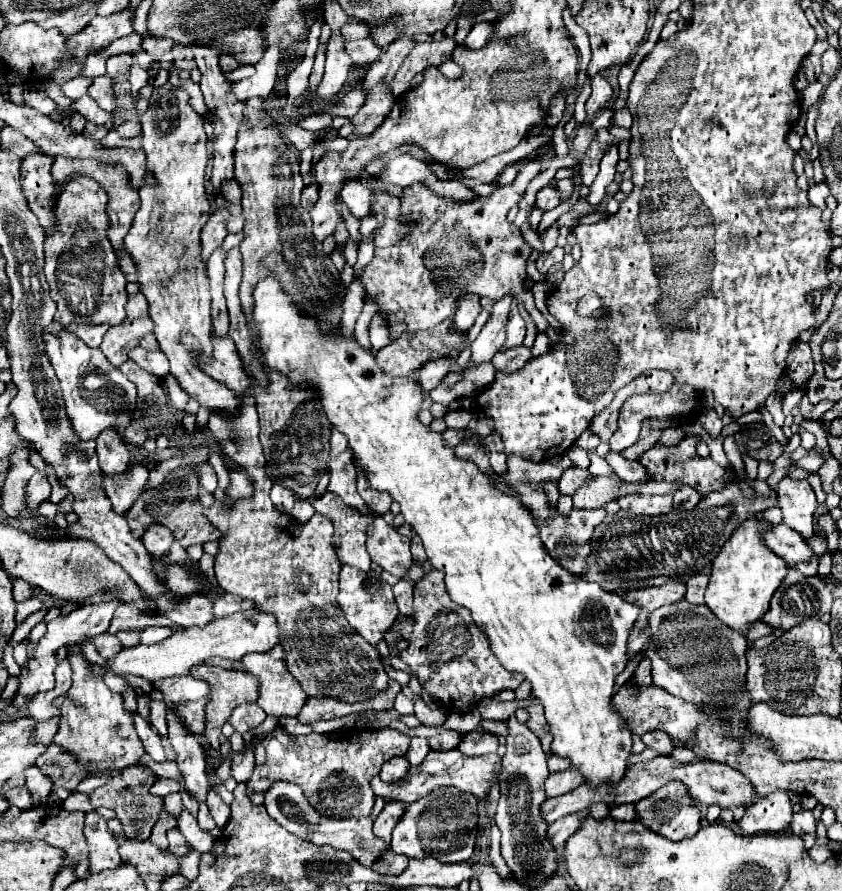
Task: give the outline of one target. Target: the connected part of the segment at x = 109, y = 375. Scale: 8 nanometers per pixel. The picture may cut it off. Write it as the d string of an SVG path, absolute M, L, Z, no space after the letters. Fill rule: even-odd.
M56 320L50 326L42 328L42 342L44 342L44 352L50 360L50 364L54 366L58 380L60 380L68 418L70 418L80 440L96 438L106 428L126 426L126 424L132 422L132 416L134 416L134 410L136 410L136 386L116 366L112 368L110 362L106 362L100 348L88 348L76 334L68 332L66 326L62 322L56 322Z

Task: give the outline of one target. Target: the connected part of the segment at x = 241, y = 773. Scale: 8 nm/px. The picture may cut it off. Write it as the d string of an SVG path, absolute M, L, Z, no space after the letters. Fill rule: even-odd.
M246 746L248 750L232 754L232 778L238 782L246 782L252 776L254 770L254 750Z

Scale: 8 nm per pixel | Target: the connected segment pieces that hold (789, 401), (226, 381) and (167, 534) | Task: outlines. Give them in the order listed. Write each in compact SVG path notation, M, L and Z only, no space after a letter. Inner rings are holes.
M792 390L792 392L788 392L786 396L784 396L784 400L782 400L782 412L788 416L790 412L792 412L792 408L796 406L796 404L800 404L800 400L802 400L802 390Z
M214 334L212 338L214 338L214 358L210 362L202 362L202 370L206 370L206 374L210 374L214 380L230 388L236 396L246 394L252 384L252 378L244 372L234 340L230 336L220 338Z
M150 524L142 534L142 542L156 560L162 560L164 556L168 556L170 544L174 542L174 534L162 524Z

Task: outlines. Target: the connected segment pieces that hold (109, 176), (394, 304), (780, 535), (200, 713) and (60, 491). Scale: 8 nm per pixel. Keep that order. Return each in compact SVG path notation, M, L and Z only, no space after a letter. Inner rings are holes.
M58 158L58 160L56 160L56 176L64 176L64 178L56 178L58 182L64 182L72 174L84 174L84 176L90 176L92 180L96 180L106 190L106 194L108 194L108 220L110 220L108 238L112 240L116 252L120 248L124 248L124 236L126 236L126 232L128 232L128 228L132 224L132 218L134 218L134 214L138 212L138 206L140 206L138 190L130 186L128 174L122 172L122 168L118 168L118 166L108 166L108 164L104 164L104 162L96 160L96 158L86 158L86 160L66 160L66 158Z
M522 166L518 178L510 186L468 202L440 198L423 184L410 184L404 190L398 222L414 224L414 228L394 246L378 248L360 276L360 282L366 288L366 300L374 300L378 308L388 314L392 338L398 338L402 332L436 326L456 312L458 300L466 294L500 300L514 292L538 328L542 332L548 330L548 322L544 324L544 316L534 306L532 292L522 290L532 248L526 244L520 229L507 219L508 210L518 204L520 194L534 178L534 172L526 168L528 166ZM470 206L478 206L478 214L474 214ZM454 222L456 226L466 222L470 234L456 234ZM474 222L478 222L478 234L474 234Z
M786 524L772 526L768 532L764 532L764 542L788 564L810 562L814 556L814 550L806 544L806 540L798 532L790 530Z
M200 698L196 702L180 702L178 704L178 714L182 714L182 720L186 722L188 730L196 736L200 736L204 732L204 726L206 726L206 704L210 702L210 698Z
M46 464L46 471L48 473L48 481L51 484L51 496L50 501L53 503L59 503L69 493L67 488L65 486L59 485L59 483L56 480L54 468L50 468L50 464Z

